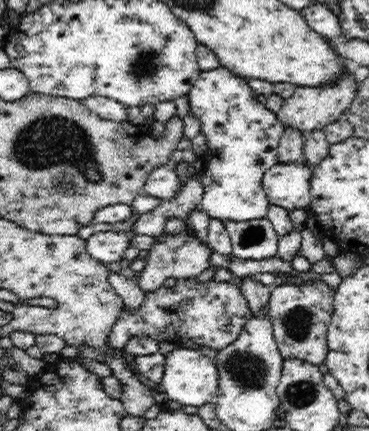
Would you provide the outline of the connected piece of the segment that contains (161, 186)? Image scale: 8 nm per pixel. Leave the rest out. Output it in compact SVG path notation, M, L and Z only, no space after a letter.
M160 166L148 176L147 184L142 193L148 197L154 197L160 202L172 202L184 188L184 182L179 179L177 172Z

